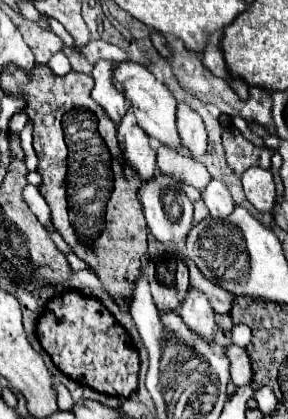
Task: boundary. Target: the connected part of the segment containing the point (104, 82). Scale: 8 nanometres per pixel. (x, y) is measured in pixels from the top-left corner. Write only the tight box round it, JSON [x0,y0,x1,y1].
[92,60,128,126]

